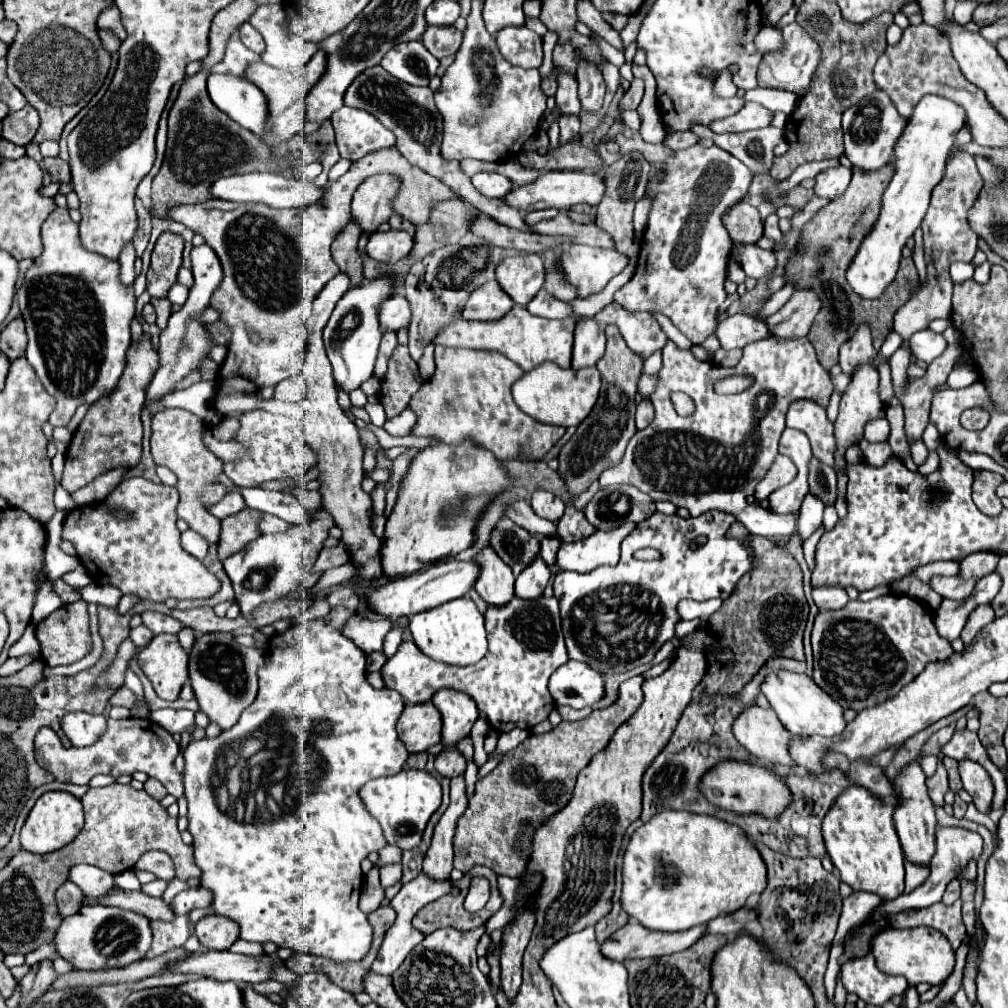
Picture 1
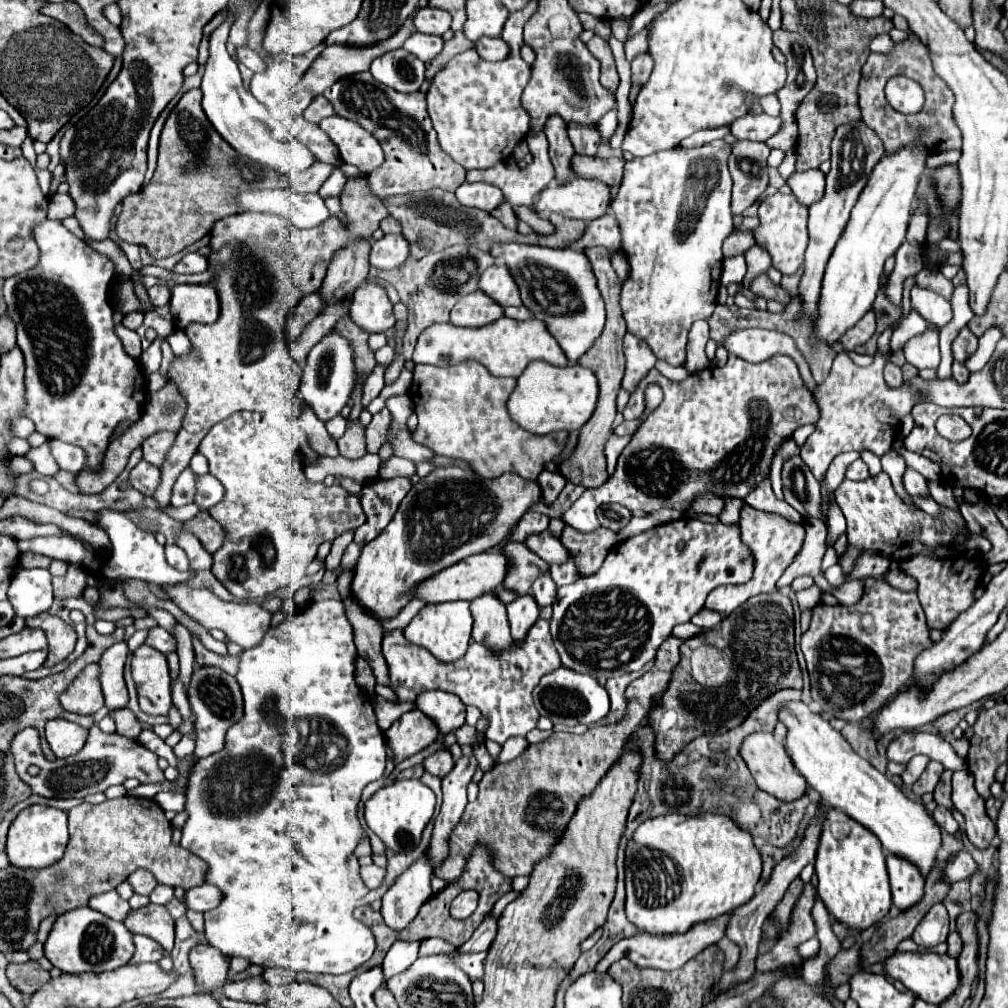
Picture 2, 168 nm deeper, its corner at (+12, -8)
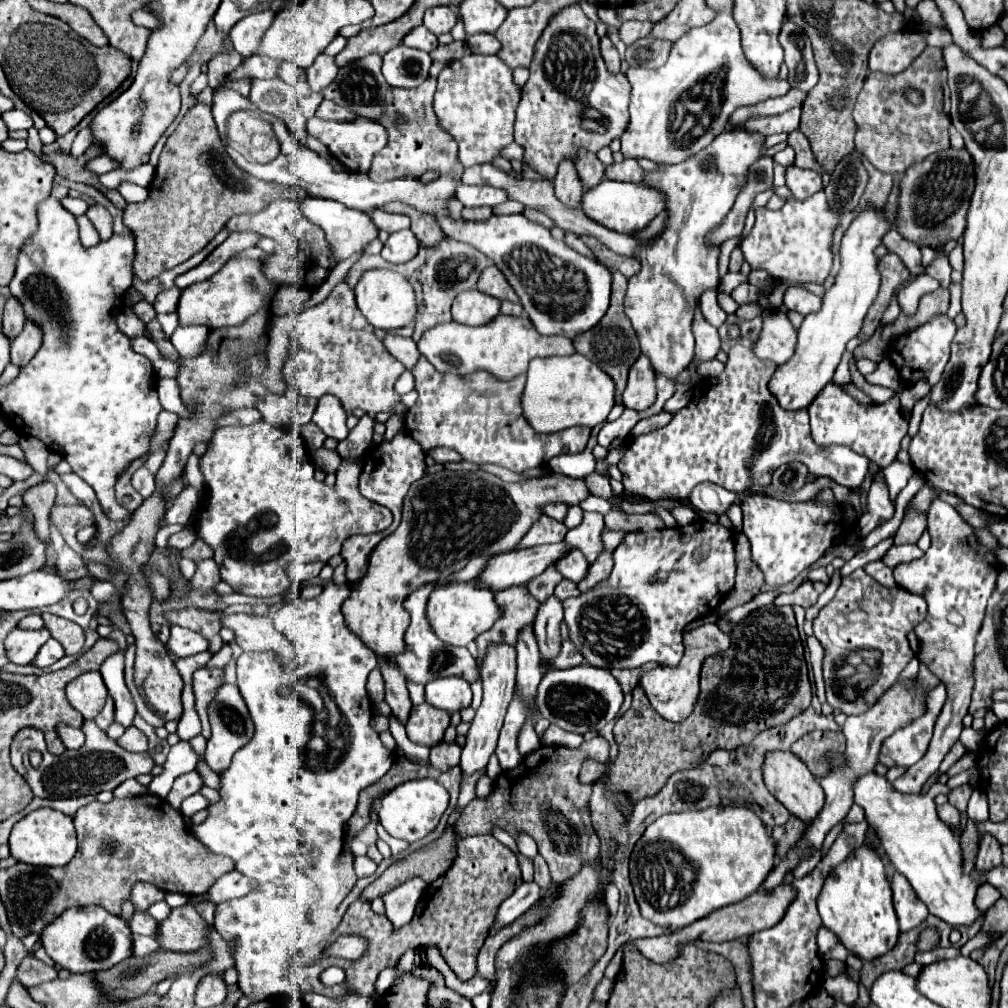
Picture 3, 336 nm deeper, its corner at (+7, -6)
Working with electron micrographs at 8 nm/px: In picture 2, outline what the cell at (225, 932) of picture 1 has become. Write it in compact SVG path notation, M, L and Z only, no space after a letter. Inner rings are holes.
M197 944L189 952L189 962L201 992L213 992L217 986L225 984L229 972L229 958L223 952L215 950L211 944Z

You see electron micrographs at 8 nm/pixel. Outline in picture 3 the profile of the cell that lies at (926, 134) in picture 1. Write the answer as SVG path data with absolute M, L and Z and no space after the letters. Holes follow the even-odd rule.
M866 208L846 230L840 246L842 268L836 276L834 286L828 288L824 296L822 310L804 318L804 324L798 330L798 346L794 356L786 364L778 366L778 370L768 382L768 390L776 398L780 408L790 412L804 410L812 404L820 390L832 382L832 376L846 350L848 340L860 334L866 312L872 306L872 300L876 298L880 274L878 256L874 254L874 250L878 244L882 244L882 236L888 232L888 226L890 224L880 210Z

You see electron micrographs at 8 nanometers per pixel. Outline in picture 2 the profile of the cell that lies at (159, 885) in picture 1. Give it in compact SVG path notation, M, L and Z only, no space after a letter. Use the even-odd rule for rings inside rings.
M159 884L159 886L149 894L149 900L151 900L153 904L167 904L171 898L173 898L173 888L171 888L171 886L163 886L163 884Z

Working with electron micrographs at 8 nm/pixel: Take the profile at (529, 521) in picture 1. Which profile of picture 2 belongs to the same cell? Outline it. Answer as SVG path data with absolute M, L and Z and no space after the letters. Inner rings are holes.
M547 530L541 534L529 534L525 538L525 544L531 552L535 552L543 560L547 560L547 564L563 562L563 558L567 558L567 548Z

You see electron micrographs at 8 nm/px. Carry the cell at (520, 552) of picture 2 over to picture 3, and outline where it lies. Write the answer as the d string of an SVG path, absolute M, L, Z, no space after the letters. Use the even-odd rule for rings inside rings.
M552 566L552 568L548 568L544 574L540 574L536 580L528 582L528 592L530 592L536 600L544 602L544 600L548 600L548 598L554 594L554 588L556 588L556 584L560 584L560 580L562 580L560 572Z

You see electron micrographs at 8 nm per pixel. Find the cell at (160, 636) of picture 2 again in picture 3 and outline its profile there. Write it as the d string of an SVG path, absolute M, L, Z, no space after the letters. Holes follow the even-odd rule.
M172 626L170 640L168 640L170 654L184 658L184 656L192 656L204 650L208 650L208 640L200 632L192 632L182 626Z

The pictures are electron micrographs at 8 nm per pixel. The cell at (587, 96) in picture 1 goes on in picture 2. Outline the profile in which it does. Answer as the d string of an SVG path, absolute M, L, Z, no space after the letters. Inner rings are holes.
M569 122L567 132L569 132L571 144L573 144L573 148L575 148L577 154L595 156L597 146L599 146L599 132L597 132L597 128L593 128L589 124L581 126L577 122Z

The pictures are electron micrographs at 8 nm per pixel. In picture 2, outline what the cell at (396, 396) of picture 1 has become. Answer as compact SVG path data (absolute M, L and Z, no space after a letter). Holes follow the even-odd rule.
M383 408L381 412L377 412L371 420L371 424L365 430L365 438L367 438L367 452L369 454L377 454L379 448L387 442L387 428L391 424L391 414L387 408Z

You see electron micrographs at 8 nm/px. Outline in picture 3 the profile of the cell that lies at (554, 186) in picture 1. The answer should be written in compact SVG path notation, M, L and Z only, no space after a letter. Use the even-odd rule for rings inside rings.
M604 180L604 184L598 184L598 188L590 188L584 192L582 198L582 210L586 216L592 220L600 222L602 226L632 234L644 230L654 216L658 216L666 208L666 198L664 192L658 188L648 188L646 184L628 184L628 182L614 182L614 180Z

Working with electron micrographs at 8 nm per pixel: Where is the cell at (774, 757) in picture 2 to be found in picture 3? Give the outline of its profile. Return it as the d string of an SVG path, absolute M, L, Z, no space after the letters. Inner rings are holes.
M772 752L766 756L764 782L766 782L768 790L774 794L774 798L780 800L786 806L786 810L792 816L800 818L804 824L810 824L812 820L816 820L816 816L820 814L820 810L824 806L822 786L816 782L816 778L806 768L806 764L802 760L798 760L792 752Z

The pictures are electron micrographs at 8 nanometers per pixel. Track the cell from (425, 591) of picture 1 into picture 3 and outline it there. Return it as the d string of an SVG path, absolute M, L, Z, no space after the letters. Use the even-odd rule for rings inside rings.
M566 542L546 544L526 550L516 548L512 552L494 556L492 564L488 564L488 572L480 574L480 580L484 580L484 584L488 584L492 592L498 592L500 588L508 588L508 586L522 586L528 584L538 574L542 574L548 566L556 564L568 552L570 546Z

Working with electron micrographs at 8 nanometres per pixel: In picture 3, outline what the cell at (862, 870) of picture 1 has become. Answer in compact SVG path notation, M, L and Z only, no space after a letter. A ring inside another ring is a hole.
M868 844L852 852L852 856L844 860L840 868L832 870L832 876L828 876L818 896L818 912L824 928L834 932L840 944L864 962L876 960L896 946L900 930L892 906L892 890L886 878L884 860L880 860L880 856L876 856Z

